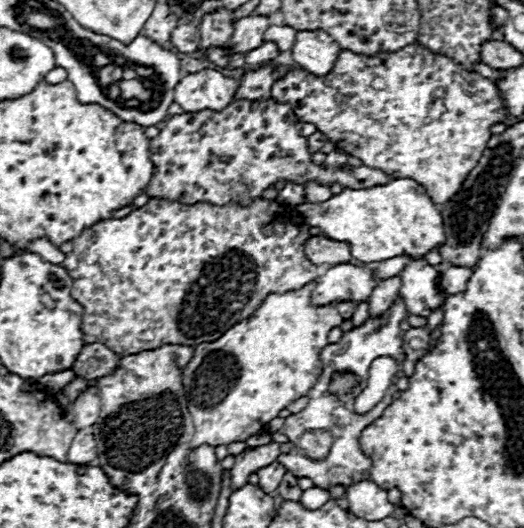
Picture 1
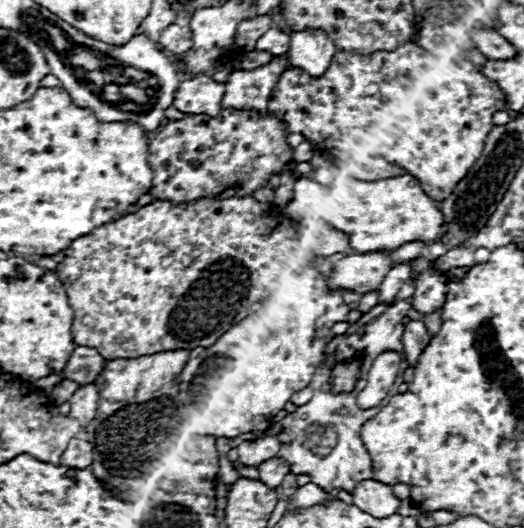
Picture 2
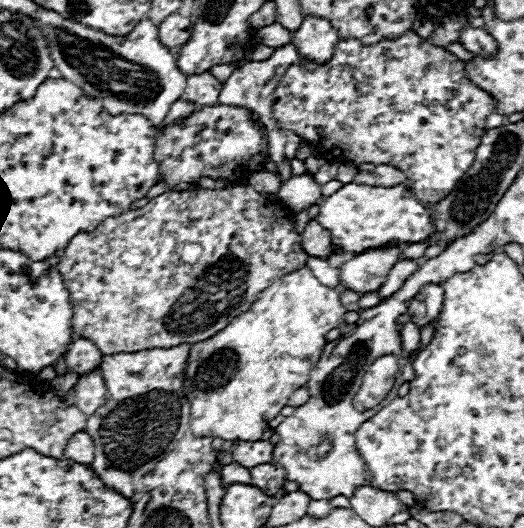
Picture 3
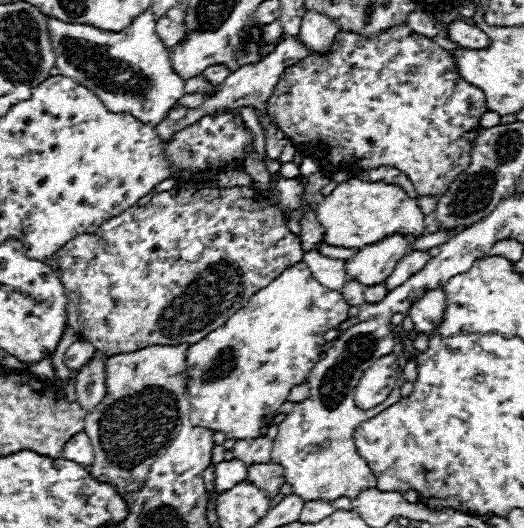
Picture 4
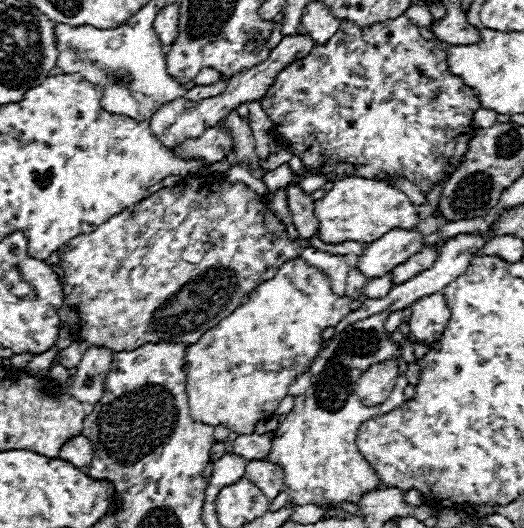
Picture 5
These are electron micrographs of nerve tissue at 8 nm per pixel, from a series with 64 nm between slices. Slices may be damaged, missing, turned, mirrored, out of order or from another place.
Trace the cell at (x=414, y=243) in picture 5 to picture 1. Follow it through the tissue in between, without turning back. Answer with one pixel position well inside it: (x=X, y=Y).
(x=344, y=282)

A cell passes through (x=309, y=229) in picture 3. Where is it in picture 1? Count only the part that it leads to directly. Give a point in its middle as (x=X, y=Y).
(x=320, y=251)

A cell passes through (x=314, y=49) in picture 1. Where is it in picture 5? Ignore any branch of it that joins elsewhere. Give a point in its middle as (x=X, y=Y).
(x=318, y=23)

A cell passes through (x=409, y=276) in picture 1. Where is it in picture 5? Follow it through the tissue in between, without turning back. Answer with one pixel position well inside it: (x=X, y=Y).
(x=428, y=317)

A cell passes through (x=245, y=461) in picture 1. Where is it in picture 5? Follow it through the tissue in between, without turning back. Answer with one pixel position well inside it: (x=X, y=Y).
(x=251, y=447)

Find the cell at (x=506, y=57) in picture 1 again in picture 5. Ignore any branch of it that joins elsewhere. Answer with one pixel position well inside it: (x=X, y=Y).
(x=455, y=29)

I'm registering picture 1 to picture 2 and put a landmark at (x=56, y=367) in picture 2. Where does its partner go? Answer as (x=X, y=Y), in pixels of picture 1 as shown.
(x=60, y=362)

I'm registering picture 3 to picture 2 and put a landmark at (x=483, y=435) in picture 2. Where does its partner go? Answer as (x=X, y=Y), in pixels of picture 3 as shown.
(x=479, y=440)

